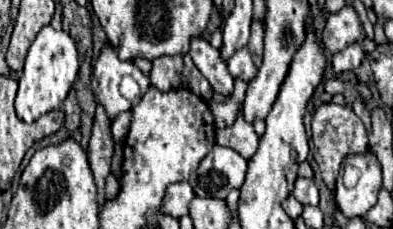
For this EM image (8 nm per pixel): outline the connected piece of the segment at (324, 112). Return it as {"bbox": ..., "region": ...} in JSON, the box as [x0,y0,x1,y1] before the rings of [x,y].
{"bbox":[312,104,368,192],"region":[[[320,104],[316,108],[312,118],[312,142],[316,146],[314,160],[320,166],[322,180],[330,192],[334,192],[336,188],[336,178],[340,174],[340,164],[344,156],[350,152],[364,152],[368,148],[368,136],[362,120],[350,108],[338,104]]]}

